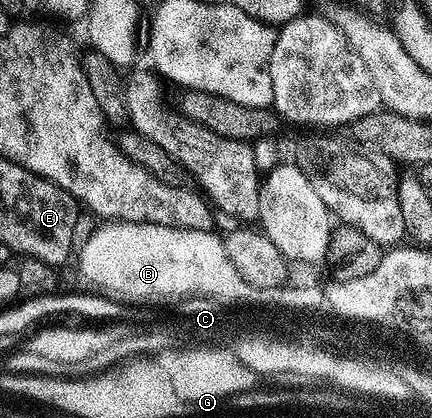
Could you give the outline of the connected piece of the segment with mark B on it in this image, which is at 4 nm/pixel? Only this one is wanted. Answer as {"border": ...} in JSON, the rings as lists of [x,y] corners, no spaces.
{"border":[[[106,222],[80,244],[81,271],[86,284],[106,285],[105,292],[119,293],[132,299],[149,296],[178,295],[184,292],[209,292],[234,296],[243,305],[270,303],[273,307],[290,307],[293,311],[317,311],[326,306],[325,292],[317,287],[276,287],[259,289],[247,285],[225,252],[222,236],[213,231],[192,231],[150,223]]]}

